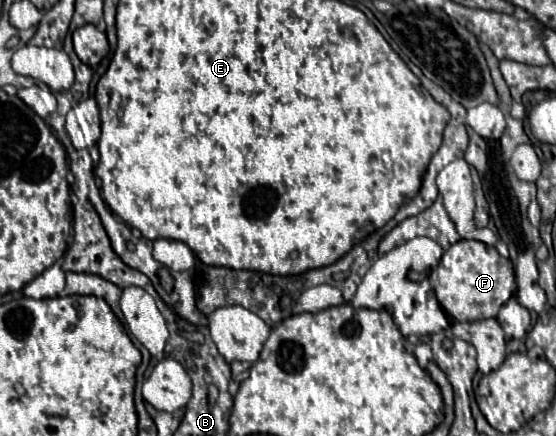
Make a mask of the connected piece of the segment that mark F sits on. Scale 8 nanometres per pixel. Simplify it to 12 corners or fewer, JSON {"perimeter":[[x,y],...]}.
{"perimeter":[[459,240],[433,284],[459,322],[497,316],[515,292],[495,246]]}

